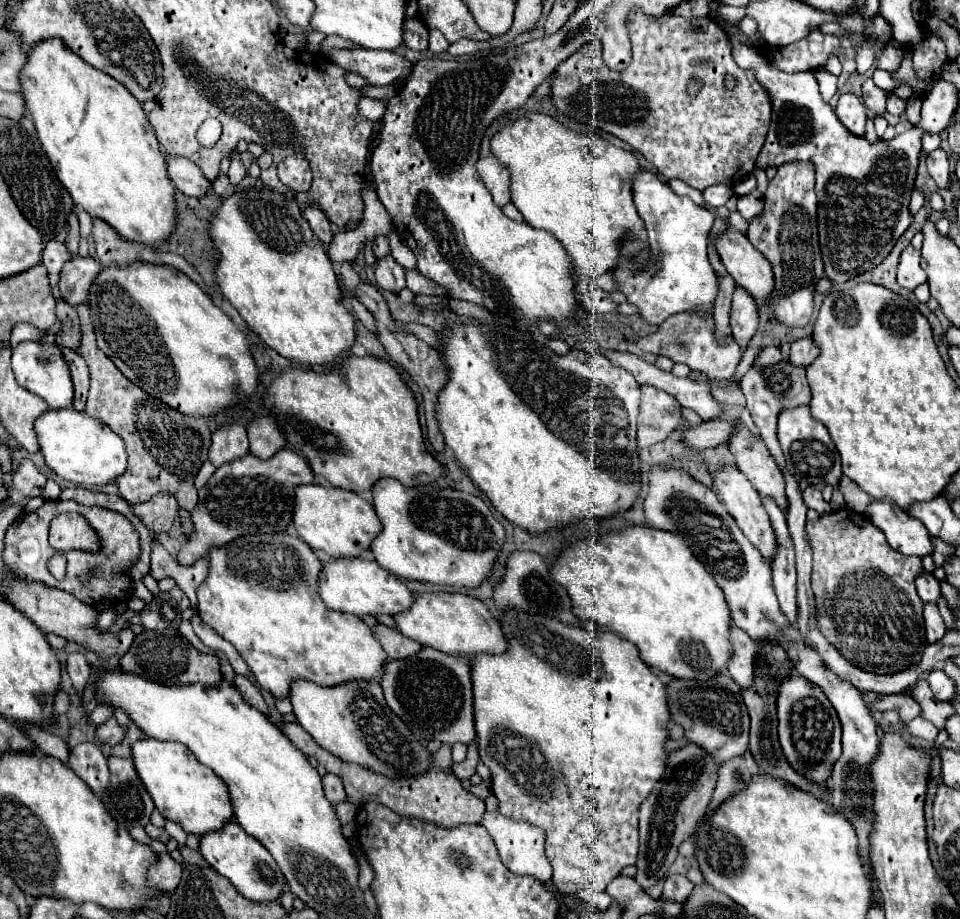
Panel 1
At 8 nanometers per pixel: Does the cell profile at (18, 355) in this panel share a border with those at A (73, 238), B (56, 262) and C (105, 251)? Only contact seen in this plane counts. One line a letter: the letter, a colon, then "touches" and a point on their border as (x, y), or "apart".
A: apart
B: apart
C: apart

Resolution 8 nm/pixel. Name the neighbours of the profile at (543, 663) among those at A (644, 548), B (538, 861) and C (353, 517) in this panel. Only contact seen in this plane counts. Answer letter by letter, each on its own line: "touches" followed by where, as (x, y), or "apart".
A: touches (629, 642)
B: touches (539, 828)
C: apart

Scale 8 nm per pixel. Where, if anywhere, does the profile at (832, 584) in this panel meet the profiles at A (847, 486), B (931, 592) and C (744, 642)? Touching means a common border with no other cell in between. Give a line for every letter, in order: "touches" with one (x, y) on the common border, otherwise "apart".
A: touches (853, 510)
B: touches (916, 588)
C: apart

